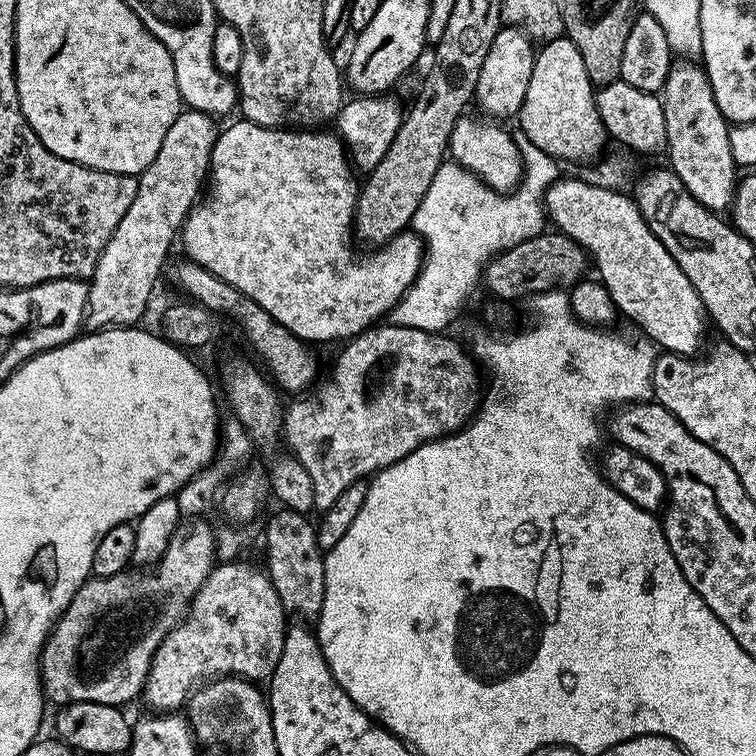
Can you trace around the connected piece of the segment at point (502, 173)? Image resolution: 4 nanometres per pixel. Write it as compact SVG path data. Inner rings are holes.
M465 114L454 126L450 156L457 164L479 176L484 184L496 192L511 193L519 186L523 178L523 160L511 131L504 129L503 123L483 115Z

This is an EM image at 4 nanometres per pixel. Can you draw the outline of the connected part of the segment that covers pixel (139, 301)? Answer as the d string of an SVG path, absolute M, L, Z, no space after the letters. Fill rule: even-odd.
M181 111L158 149L158 158L140 173L138 194L130 202L130 210L126 210L122 222L118 222L118 230L110 234L102 254L94 261L88 284L86 324L89 329L126 328L141 323L152 300L152 291L160 280L160 271L164 263L165 268L169 263L168 251L175 240L177 243L184 220L209 179L212 151L221 133L216 124L205 112Z

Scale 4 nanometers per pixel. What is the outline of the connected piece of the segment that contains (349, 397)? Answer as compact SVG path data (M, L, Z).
M389 322L377 323L359 336L353 336L341 347L344 349L332 368L329 380L321 379L311 391L293 399L296 401L285 407L282 440L293 448L289 449L302 462L314 482L317 511L325 512L334 506L337 498L355 480L364 480L380 469L404 460L430 440L459 432L476 415L482 403L481 369L466 351L465 345L463 348L448 336Z

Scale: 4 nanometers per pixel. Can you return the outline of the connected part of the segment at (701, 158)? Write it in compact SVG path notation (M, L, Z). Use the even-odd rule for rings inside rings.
M677 59L668 71L662 99L668 139L667 163L701 206L717 214L727 213L736 193L738 166L730 150L730 125L718 110L718 102L714 102L708 73L691 59Z

